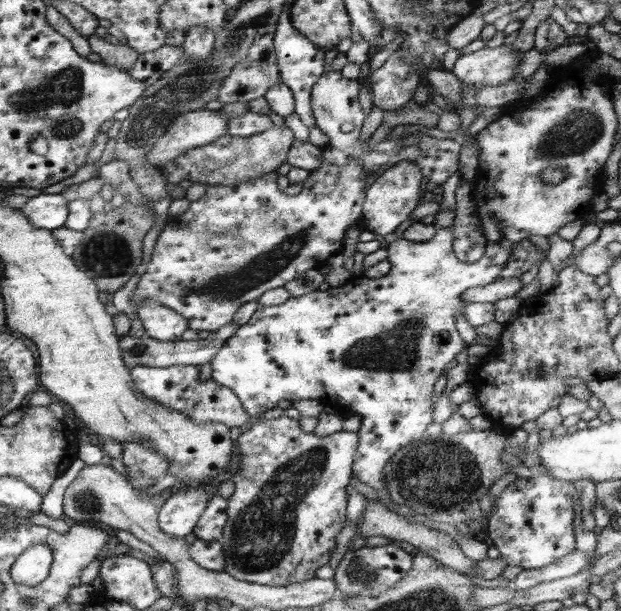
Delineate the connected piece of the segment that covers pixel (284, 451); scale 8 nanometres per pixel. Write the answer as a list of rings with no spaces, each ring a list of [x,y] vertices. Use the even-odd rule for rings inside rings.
[[[288,415],[254,424],[237,440],[241,467],[233,471],[235,491],[228,499],[228,523],[220,543],[227,555],[228,574],[259,585],[281,586],[315,577],[317,567],[331,559],[335,535],[345,525],[347,485],[359,451],[359,432],[346,430],[319,437],[305,433],[300,422]]]

